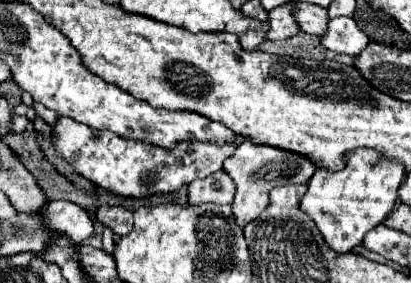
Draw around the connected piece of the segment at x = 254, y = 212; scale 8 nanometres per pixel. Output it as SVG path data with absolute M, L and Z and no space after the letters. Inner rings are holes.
M244 138L244 142L236 148L236 152L224 160L224 170L232 176L236 182L236 198L232 204L232 212L236 220L246 226L250 220L256 220L260 212L266 210L268 206L268 192L276 186L286 186L286 184L306 184L312 174L318 170L316 162L306 158L304 154L296 154L290 150L266 146L266 144L256 144L250 138Z

